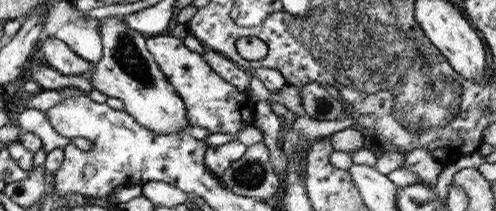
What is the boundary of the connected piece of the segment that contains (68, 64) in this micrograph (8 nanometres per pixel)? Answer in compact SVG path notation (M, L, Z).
M42 37L39 51L43 53L45 63L54 71L65 76L82 75L93 70L91 62L73 53L63 41L53 37Z

